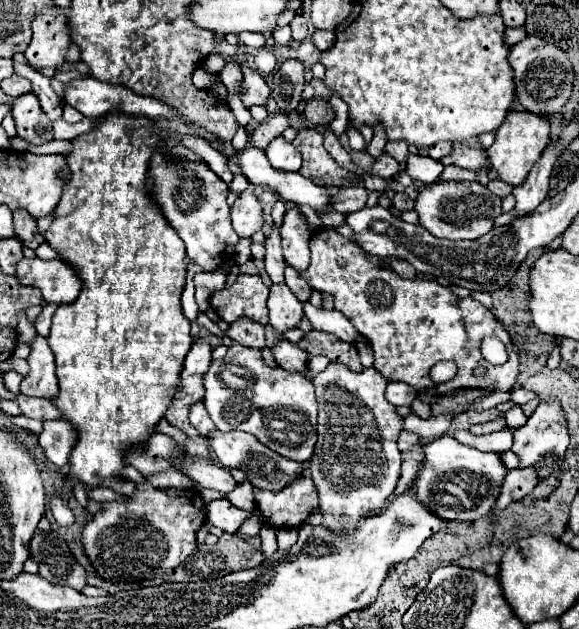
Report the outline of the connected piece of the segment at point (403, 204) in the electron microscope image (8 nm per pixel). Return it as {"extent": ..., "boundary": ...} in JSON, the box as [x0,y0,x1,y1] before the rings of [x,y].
{"extent":[393,192,413,210],"boundary":[[[395,192],[393,208],[397,208],[397,210],[411,210],[413,208],[413,200],[405,192]]]}

